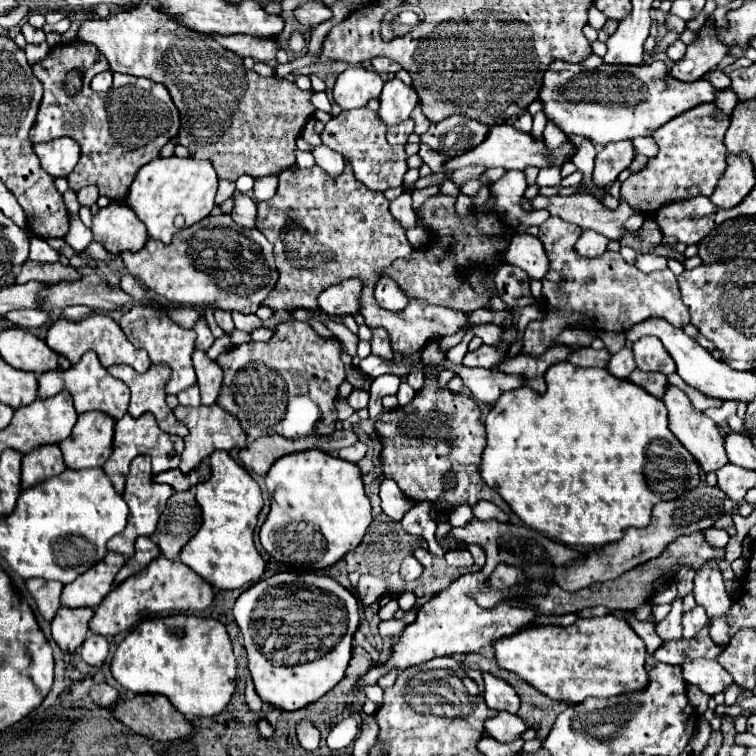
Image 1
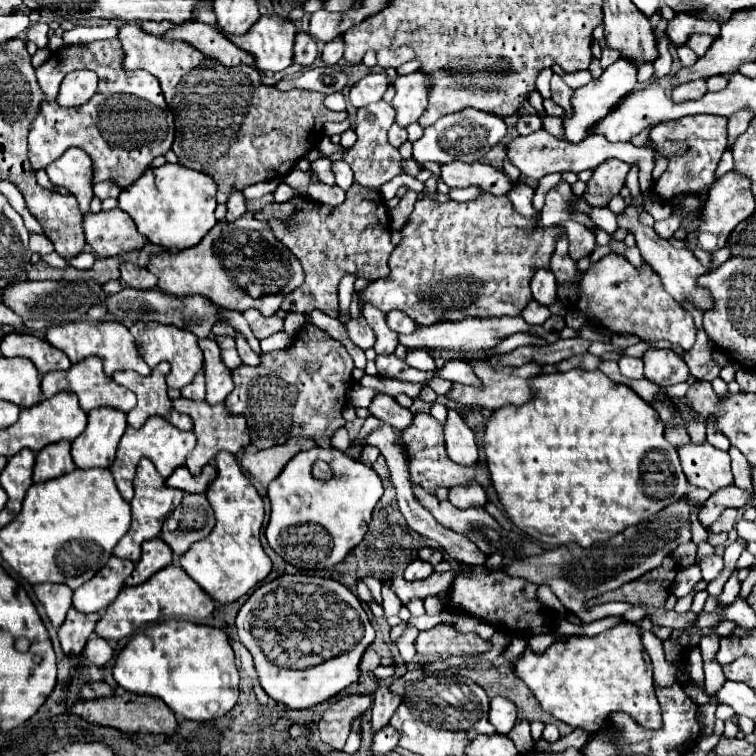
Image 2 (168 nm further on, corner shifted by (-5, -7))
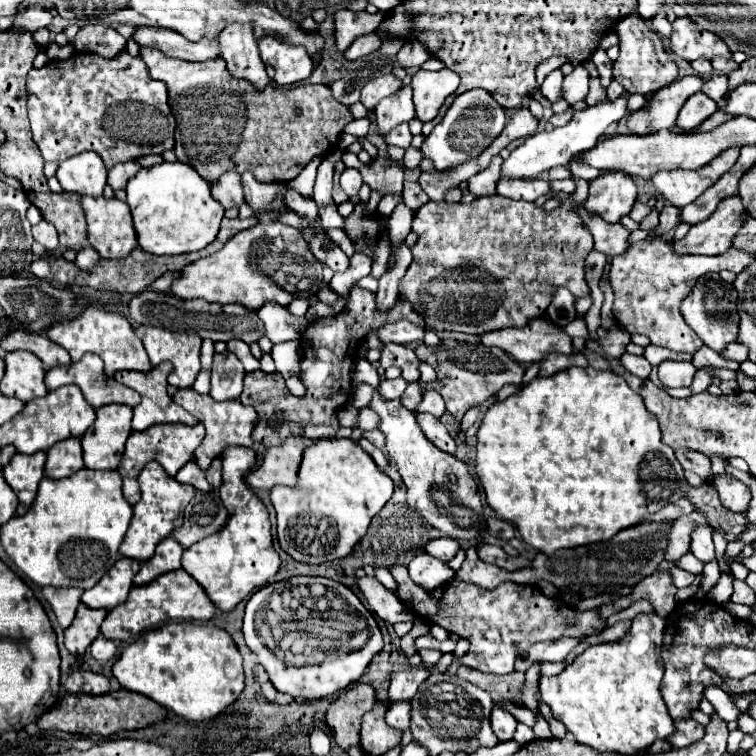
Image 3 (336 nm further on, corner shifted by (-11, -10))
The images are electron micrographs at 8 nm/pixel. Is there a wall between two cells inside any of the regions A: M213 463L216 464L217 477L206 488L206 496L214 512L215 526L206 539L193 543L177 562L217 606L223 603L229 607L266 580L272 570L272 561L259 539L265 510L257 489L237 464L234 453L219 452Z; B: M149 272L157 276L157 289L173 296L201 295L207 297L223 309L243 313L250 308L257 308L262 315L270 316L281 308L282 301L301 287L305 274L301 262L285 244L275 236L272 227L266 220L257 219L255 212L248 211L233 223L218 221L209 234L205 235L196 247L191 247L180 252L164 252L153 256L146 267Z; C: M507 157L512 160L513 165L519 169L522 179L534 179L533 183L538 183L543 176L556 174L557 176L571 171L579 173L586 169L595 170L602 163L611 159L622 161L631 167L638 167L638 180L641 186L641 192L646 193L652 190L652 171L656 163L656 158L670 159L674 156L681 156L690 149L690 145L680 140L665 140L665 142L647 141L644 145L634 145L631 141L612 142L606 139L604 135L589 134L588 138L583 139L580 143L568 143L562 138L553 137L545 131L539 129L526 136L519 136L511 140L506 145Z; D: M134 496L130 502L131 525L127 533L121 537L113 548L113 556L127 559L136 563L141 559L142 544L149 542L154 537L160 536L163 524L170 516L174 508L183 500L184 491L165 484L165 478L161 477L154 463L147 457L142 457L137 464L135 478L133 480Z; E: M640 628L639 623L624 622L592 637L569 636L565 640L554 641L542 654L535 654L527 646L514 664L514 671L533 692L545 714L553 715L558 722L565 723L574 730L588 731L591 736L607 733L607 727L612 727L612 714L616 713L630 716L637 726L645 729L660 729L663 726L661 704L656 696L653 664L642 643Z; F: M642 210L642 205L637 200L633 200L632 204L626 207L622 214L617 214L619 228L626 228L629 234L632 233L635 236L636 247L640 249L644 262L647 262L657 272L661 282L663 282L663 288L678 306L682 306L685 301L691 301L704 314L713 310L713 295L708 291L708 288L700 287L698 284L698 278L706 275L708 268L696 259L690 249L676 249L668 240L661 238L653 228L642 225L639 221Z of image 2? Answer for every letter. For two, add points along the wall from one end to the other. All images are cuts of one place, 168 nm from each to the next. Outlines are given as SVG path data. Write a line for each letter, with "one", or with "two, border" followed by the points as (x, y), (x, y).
A: one
B: one
C: one
D: one
E: one
F: one

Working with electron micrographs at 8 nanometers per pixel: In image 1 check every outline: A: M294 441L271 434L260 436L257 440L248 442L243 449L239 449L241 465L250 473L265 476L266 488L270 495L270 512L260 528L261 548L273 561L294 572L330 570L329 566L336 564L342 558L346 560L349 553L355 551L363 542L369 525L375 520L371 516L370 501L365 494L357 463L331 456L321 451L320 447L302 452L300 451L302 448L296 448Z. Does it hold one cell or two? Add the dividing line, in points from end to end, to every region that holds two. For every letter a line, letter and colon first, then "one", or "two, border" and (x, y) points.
A: two, border (301, 451), (295, 451), (280, 457), (265, 475)

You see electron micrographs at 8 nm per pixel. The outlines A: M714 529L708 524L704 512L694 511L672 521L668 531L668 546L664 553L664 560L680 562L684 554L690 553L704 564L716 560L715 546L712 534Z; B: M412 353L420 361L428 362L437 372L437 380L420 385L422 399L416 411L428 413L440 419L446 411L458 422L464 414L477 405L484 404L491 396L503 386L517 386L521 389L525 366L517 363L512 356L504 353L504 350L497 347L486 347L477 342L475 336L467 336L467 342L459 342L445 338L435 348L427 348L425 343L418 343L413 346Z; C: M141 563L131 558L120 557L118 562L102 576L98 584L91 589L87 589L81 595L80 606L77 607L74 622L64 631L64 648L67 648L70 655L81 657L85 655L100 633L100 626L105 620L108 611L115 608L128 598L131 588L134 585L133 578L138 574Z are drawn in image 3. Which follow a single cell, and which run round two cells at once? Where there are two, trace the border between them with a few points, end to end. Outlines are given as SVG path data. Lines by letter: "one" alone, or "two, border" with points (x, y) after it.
A: two, border (707, 524), (698, 523), (691, 530), (690, 552)
B: two, border (422, 393), (427, 389), (434, 389), (442, 397), (446, 410)
C: two, border (81, 603), (91, 608), (102, 608), (107, 611)

